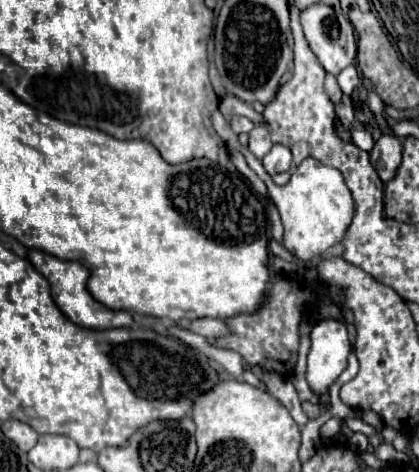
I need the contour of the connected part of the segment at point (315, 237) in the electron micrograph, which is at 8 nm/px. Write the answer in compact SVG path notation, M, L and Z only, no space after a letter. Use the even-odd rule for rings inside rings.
M244 151L244 157L248 165L264 179L268 193L272 201L276 203L282 223L284 223L284 237L282 245L298 259L302 261L312 261L316 257L322 257L332 245L340 243L344 237L346 227L352 221L354 213L354 201L350 195L350 189L344 183L344 177L338 169L322 165L320 161L308 157L296 167L296 173L290 177L290 181L284 187L278 187L272 177L266 175L262 163L250 153Z

